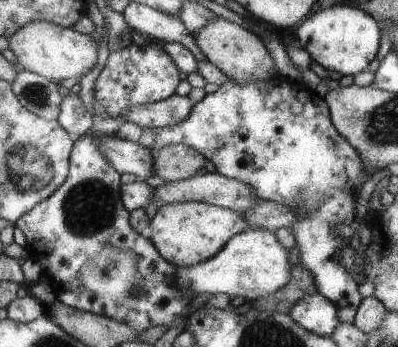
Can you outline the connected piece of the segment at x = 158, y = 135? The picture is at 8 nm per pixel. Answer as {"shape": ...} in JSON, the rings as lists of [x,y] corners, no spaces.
{"shape":[[[281,76],[269,78],[265,82],[253,80],[251,84],[239,84],[237,80],[231,80],[223,84],[217,92],[207,94],[193,108],[191,116],[176,126],[142,128],[139,124],[124,122],[120,123],[116,134],[122,140],[135,142],[149,149],[178,143],[195,148],[213,163],[217,173],[253,186],[261,201],[277,202],[293,208],[297,218],[291,226],[291,232],[299,250],[301,264],[313,274],[317,293],[337,306],[340,321],[353,323],[356,320],[358,309],[364,300],[360,292],[361,284],[357,284],[347,268],[341,264],[338,252],[348,245],[348,238],[340,237],[335,230],[337,225],[355,222],[359,191],[362,184],[375,172],[369,172],[369,168],[365,168],[361,152],[336,128],[325,97],[302,82],[294,82]]]}

